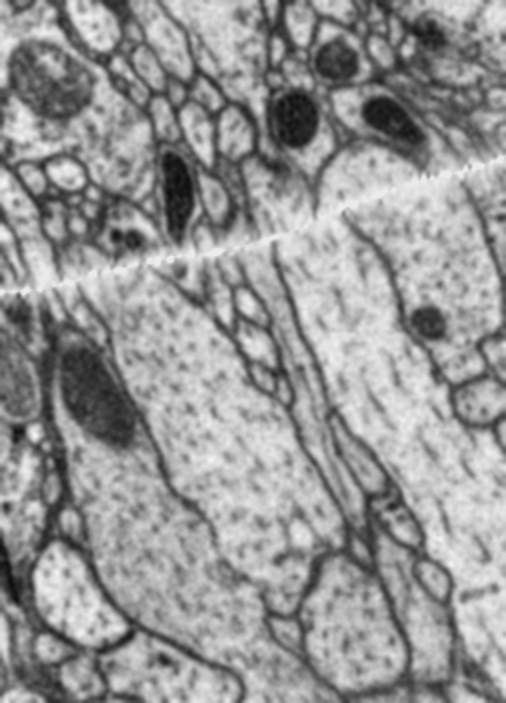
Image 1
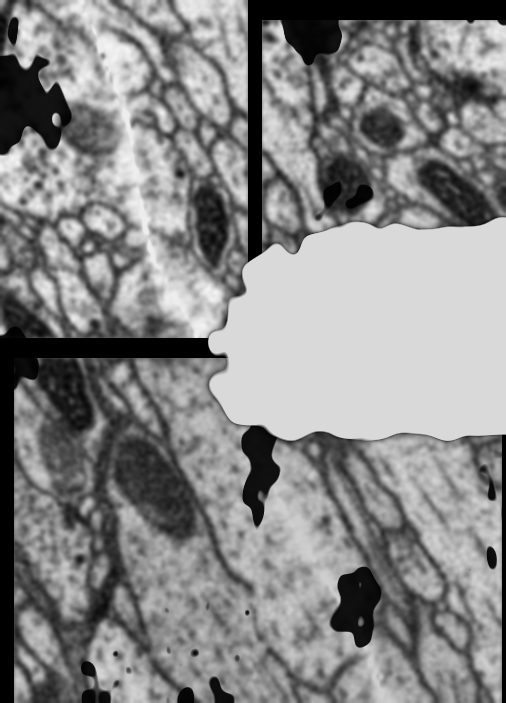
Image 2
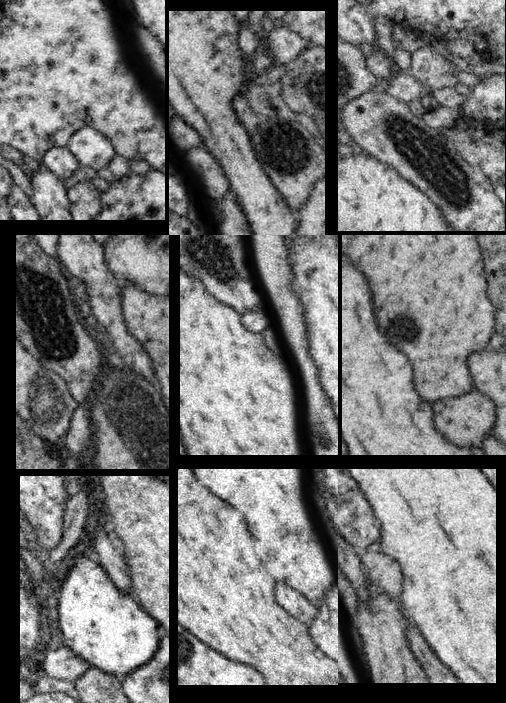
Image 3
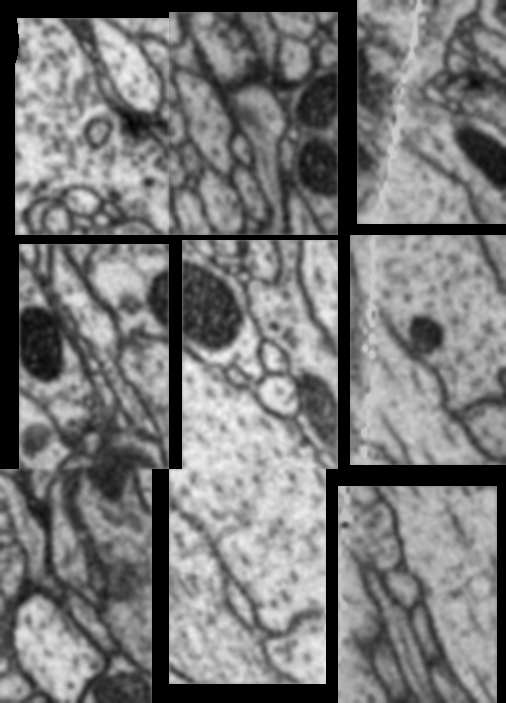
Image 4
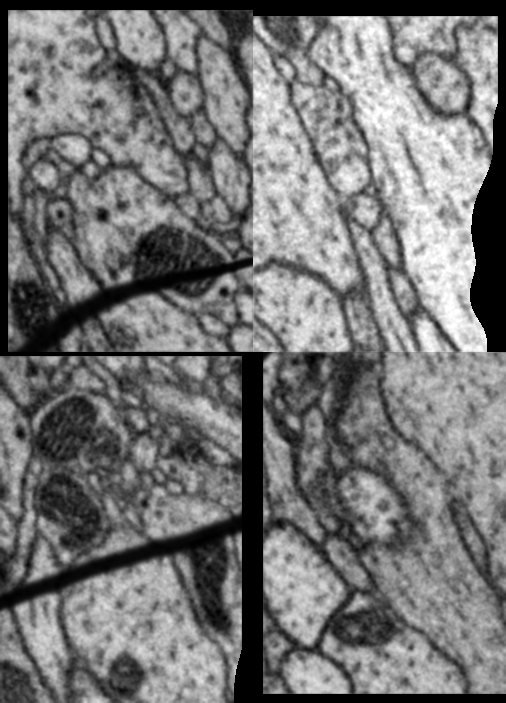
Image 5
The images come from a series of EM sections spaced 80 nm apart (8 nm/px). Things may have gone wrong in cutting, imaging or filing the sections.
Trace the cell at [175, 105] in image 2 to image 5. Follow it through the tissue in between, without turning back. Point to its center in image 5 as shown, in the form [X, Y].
[184, 92]

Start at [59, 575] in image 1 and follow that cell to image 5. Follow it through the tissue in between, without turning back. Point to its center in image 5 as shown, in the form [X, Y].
[300, 591]

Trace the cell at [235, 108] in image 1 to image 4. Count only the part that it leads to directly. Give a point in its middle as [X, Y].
[243, 180]

